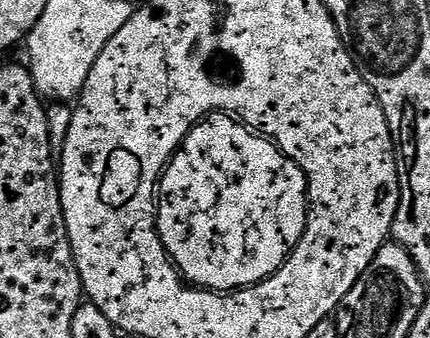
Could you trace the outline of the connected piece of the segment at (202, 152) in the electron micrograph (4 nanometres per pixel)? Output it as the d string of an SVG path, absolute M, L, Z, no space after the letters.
M213 113L201 119L195 127L191 128L185 134L180 150L172 156L168 166L165 167L163 176L165 183L162 187L162 202L158 207L160 240L164 242L164 250L168 252L181 276L197 288L227 293L238 291L241 287L253 287L255 283L260 283L275 273L288 260L292 250L300 244L300 239L308 224L310 206L308 202L308 178L305 177L303 169L293 159L288 158L271 138L255 133L245 124L233 118L231 114Z

